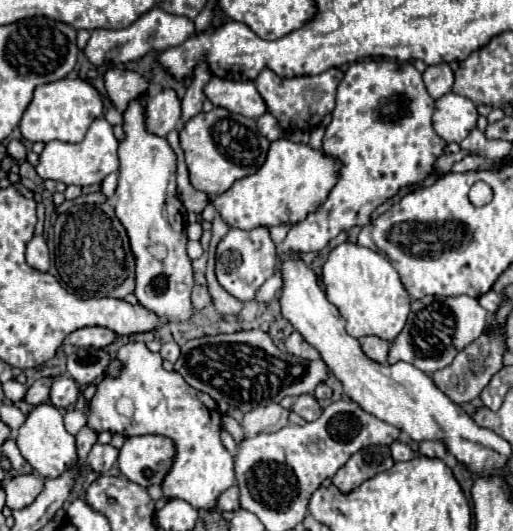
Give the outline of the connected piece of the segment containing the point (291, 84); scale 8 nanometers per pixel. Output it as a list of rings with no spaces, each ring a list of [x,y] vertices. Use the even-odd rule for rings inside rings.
[[[331,68],[319,76],[301,76],[301,78],[279,78],[277,74],[273,74],[271,70],[263,70],[257,80],[255,86],[261,94],[261,98],[267,104],[267,110],[279,120],[279,126],[283,130],[293,130],[293,128],[313,128],[317,124],[321,124],[321,120],[333,112],[335,108],[335,94],[337,94],[337,86],[343,80],[343,72],[339,68]]]

